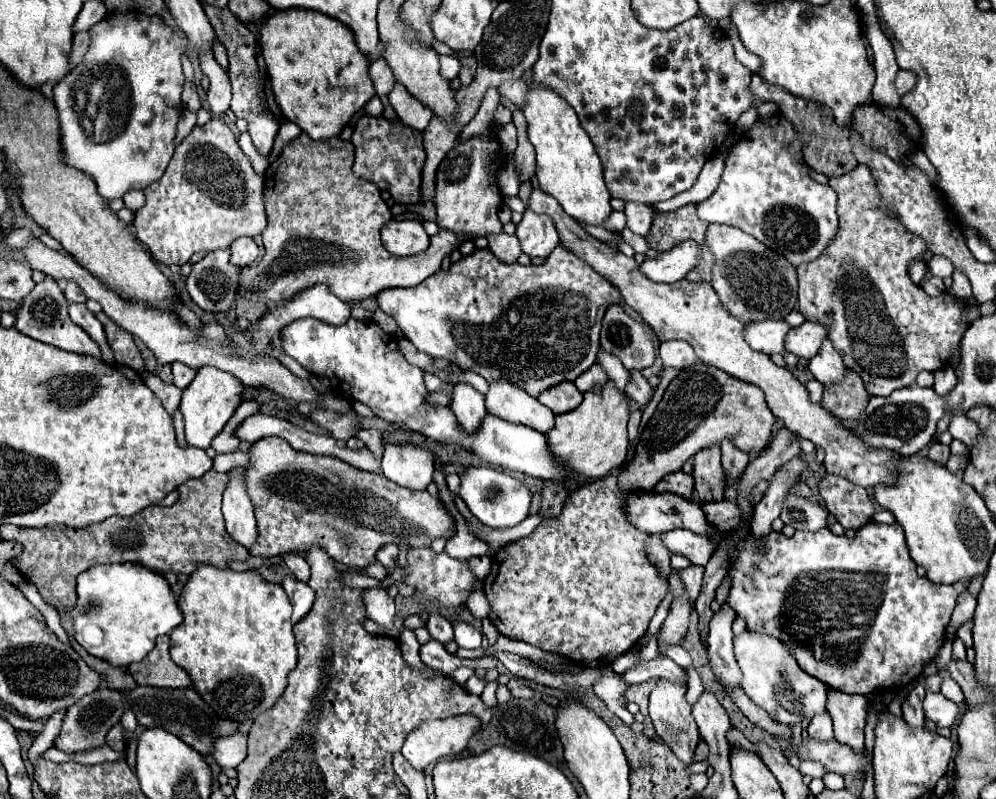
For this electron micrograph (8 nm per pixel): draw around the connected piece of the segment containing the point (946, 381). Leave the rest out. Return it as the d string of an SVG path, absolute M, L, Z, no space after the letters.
M943 366L941 370L935 372L935 384L933 384L933 390L937 390L937 394L945 394L949 392L957 382L955 382L955 372L951 366Z

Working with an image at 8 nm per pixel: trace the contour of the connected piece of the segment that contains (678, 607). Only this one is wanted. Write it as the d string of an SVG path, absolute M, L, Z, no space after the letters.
M673 570L669 576L669 584L673 590L673 604L669 610L669 616L663 622L659 642L669 642L669 644L681 644L683 636L687 634L689 628L689 612L693 608L693 602L687 598L683 582L677 578L677 572Z

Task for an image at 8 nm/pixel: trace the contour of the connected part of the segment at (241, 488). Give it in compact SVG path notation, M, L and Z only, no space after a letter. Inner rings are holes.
M233 468L229 488L223 494L223 518L231 538L245 548L251 548L257 540L257 524L253 504L245 492L245 470Z

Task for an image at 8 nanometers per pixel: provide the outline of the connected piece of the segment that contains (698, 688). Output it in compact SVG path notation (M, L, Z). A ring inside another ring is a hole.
M690 667L686 670L688 674L688 688L686 692L686 700L689 704L693 705L701 696L704 688L699 674L694 667Z

